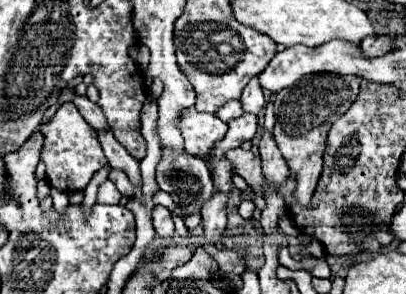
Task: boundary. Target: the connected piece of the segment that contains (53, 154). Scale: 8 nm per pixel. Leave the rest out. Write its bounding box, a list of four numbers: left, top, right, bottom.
[41,103,107,193]

